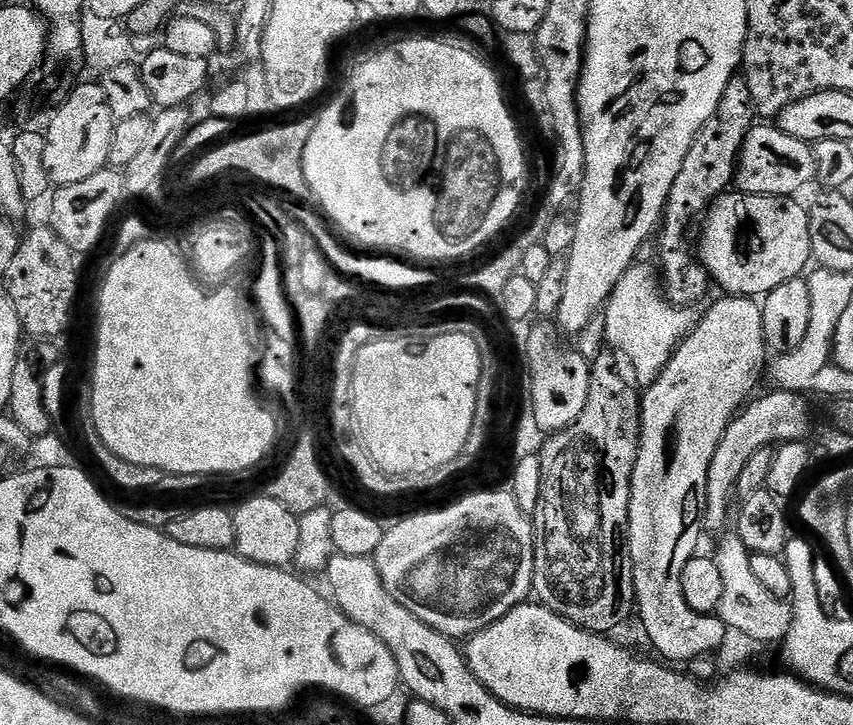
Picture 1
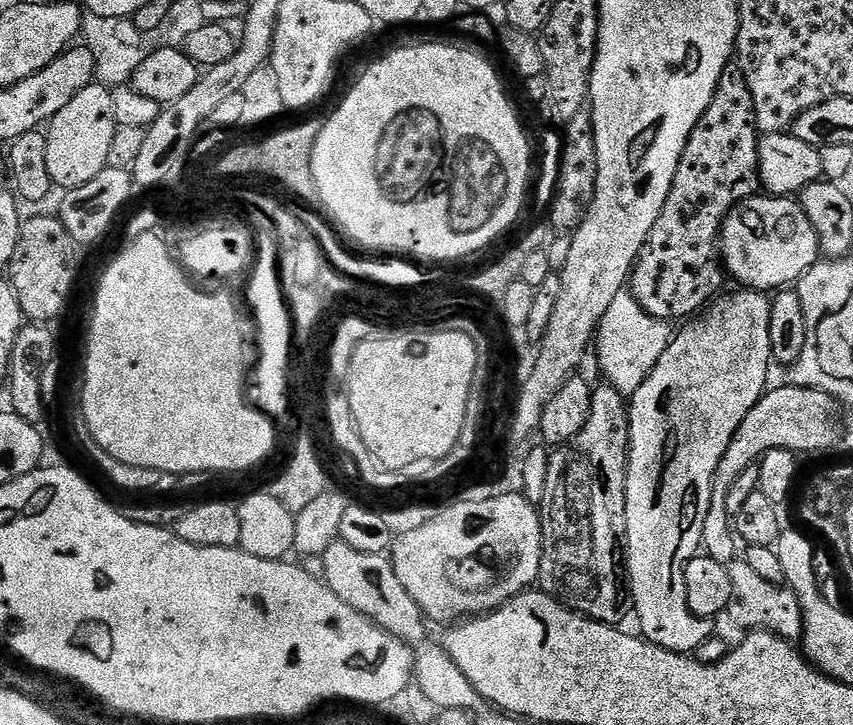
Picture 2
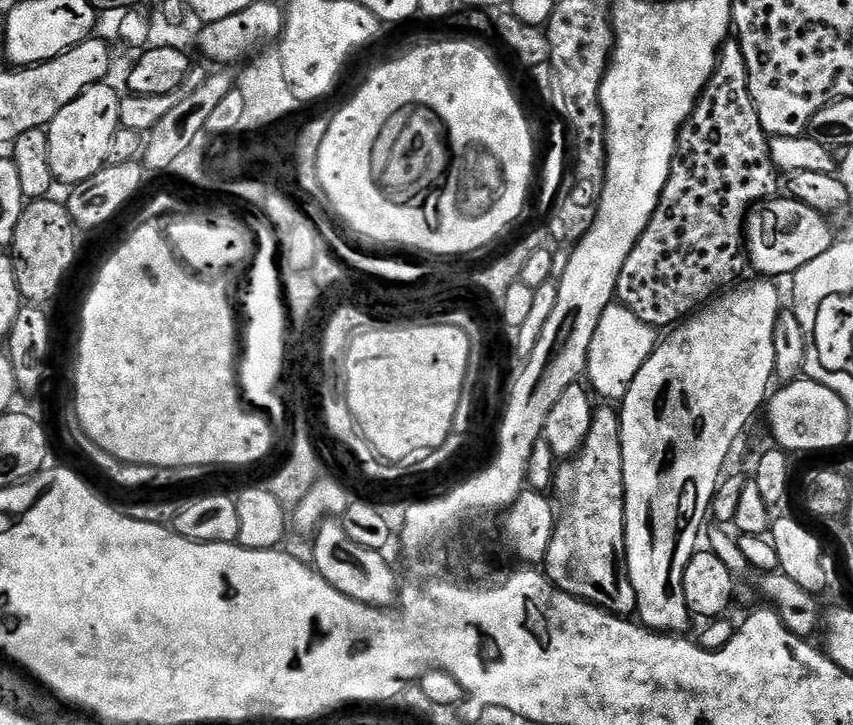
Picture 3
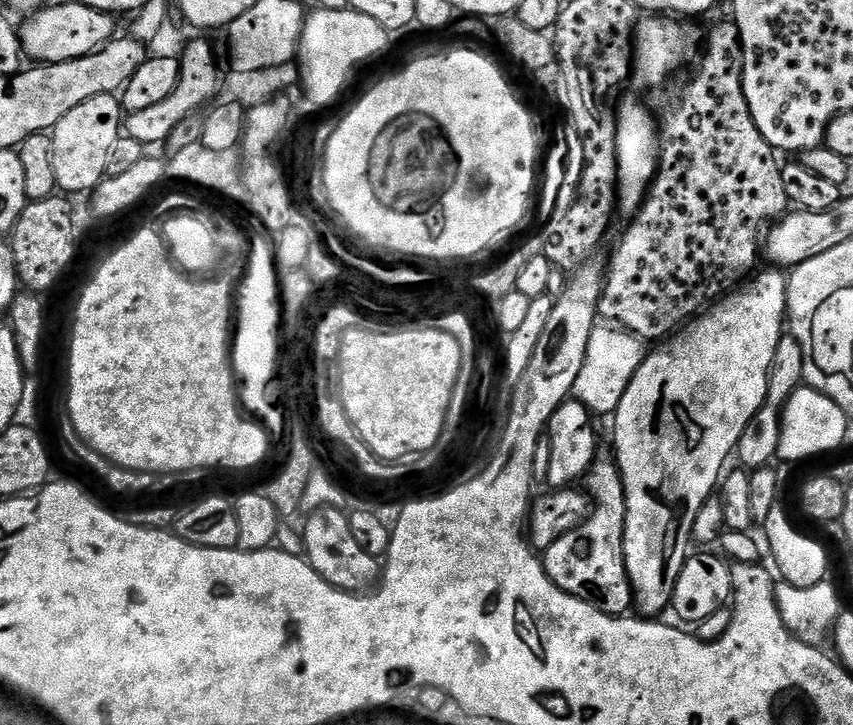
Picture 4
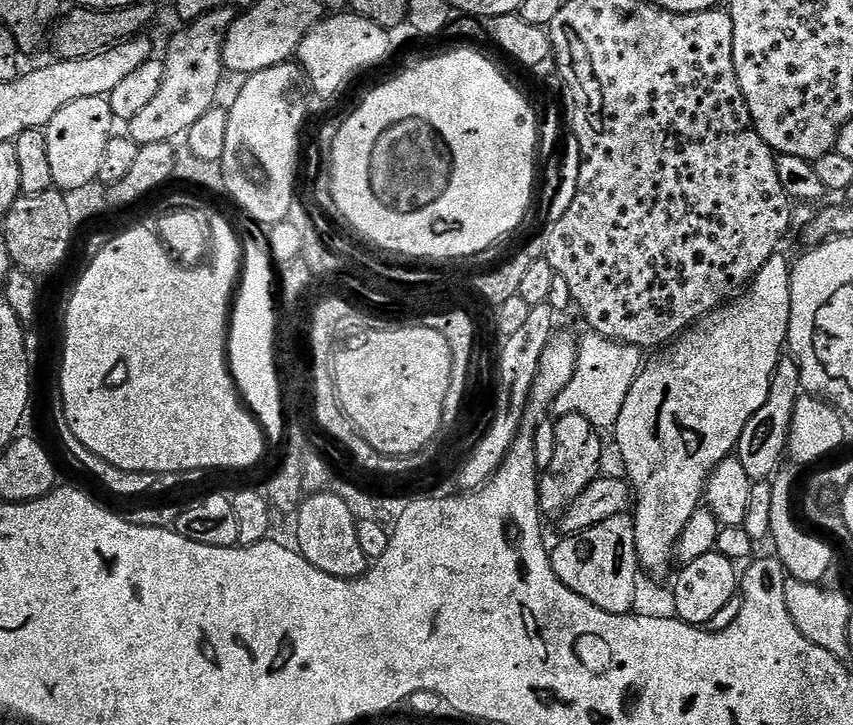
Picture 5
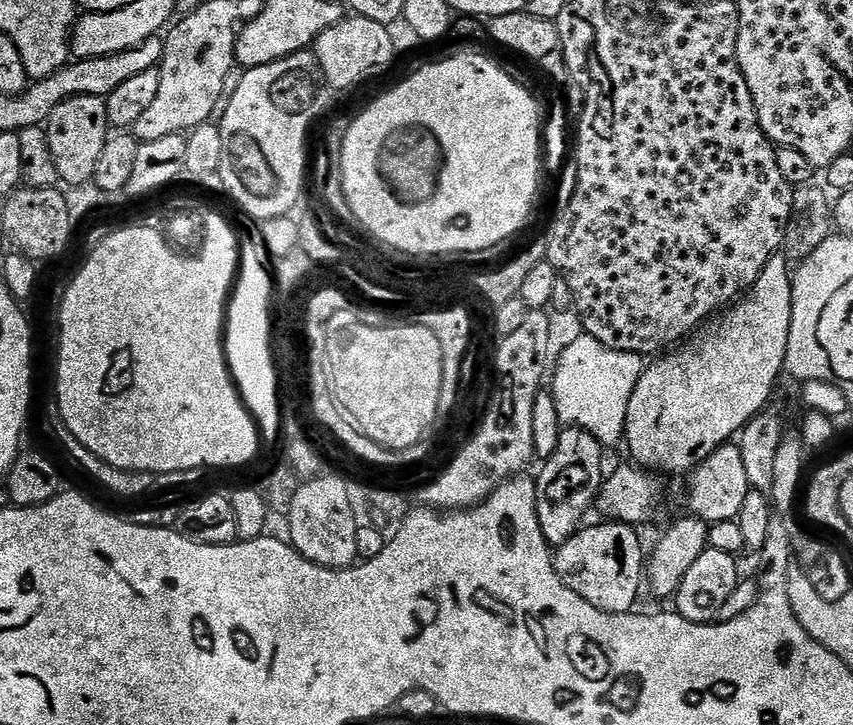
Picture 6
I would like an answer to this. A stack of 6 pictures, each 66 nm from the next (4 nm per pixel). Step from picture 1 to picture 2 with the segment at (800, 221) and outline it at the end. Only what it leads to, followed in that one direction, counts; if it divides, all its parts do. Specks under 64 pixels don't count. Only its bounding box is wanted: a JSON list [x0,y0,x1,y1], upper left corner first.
[719,194,822,294]

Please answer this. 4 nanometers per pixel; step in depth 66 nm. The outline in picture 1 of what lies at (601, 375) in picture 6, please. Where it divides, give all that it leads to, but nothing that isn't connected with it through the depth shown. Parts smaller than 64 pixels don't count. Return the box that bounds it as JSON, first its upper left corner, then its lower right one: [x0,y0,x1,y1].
[602,262,698,386]

